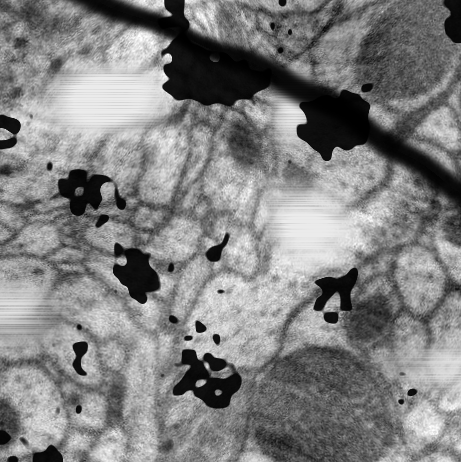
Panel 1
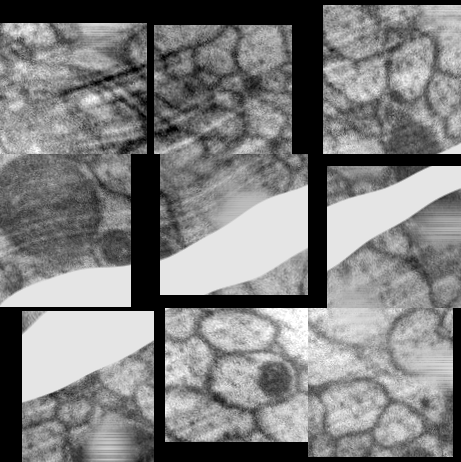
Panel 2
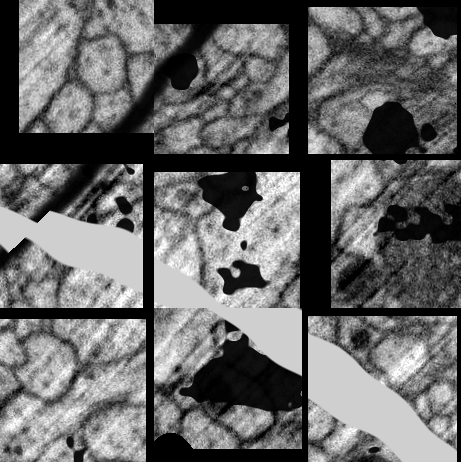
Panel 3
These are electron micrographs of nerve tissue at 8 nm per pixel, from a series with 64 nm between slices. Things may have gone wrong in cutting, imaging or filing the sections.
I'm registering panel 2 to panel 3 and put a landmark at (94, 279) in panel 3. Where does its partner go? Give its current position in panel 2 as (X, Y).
(393, 283)

